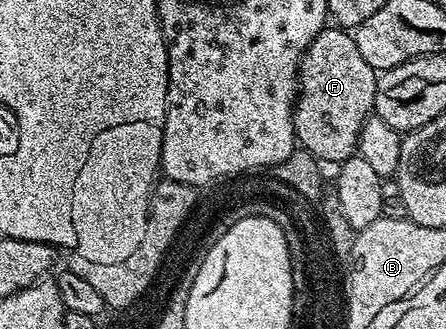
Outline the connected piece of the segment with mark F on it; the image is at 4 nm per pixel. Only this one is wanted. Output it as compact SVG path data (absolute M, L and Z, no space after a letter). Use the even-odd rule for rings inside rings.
M340 27L317 33L305 46L299 70L293 126L297 145L312 157L339 162L357 153L359 135L373 113L378 70L363 59L356 36Z

